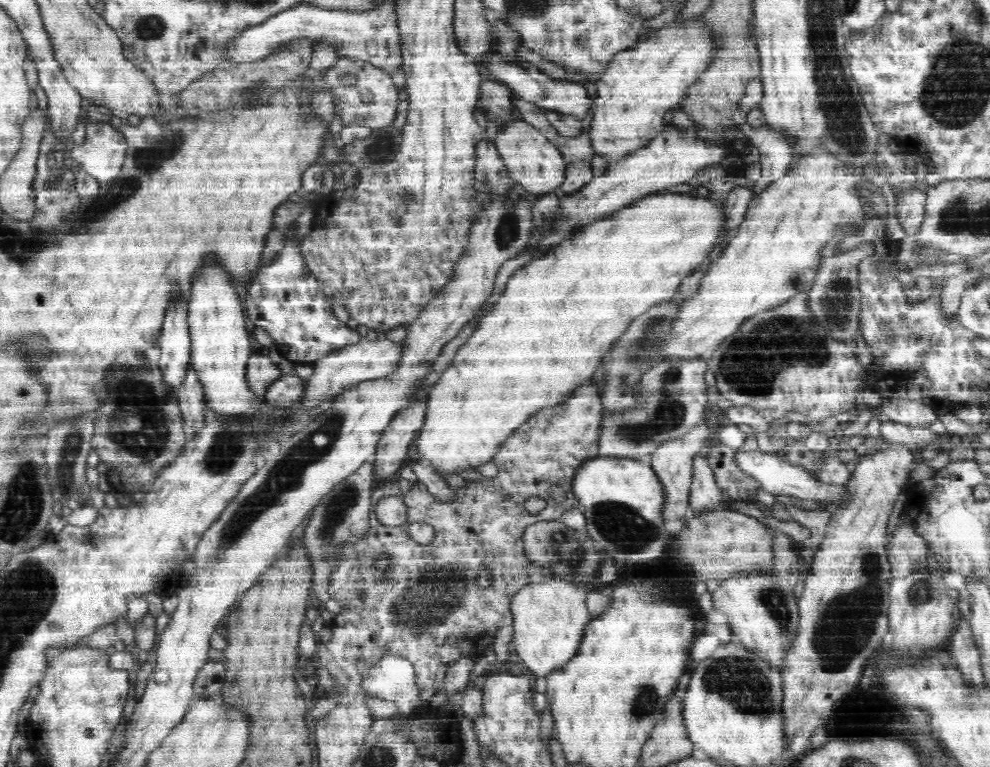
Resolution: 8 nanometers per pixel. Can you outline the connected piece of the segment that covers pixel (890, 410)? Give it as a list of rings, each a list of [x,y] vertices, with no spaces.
[[[884,400],[882,414],[890,421],[915,427],[927,427],[938,421],[938,413],[920,401]]]

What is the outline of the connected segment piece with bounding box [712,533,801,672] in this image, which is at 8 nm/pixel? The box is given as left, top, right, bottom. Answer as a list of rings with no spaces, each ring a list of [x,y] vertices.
[[[778,533],[774,544],[775,573],[766,576],[729,578],[721,581],[712,593],[713,606],[726,614],[728,626],[737,644],[757,654],[771,668],[784,672],[788,653],[793,647],[799,627],[798,594],[794,588],[800,582],[800,556],[791,546],[792,540]]]

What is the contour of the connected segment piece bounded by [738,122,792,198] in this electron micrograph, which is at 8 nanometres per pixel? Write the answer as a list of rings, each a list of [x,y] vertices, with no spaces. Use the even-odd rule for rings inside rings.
[[[744,122],[738,129],[752,141],[760,154],[761,170],[754,174],[754,186],[750,189],[752,198],[758,197],[776,180],[788,175],[792,165],[790,141],[764,126],[754,129]]]

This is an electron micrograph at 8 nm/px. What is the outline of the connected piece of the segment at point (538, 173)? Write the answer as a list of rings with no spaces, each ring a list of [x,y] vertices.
[[[519,117],[502,129],[495,138],[495,147],[504,161],[508,175],[520,191],[535,195],[557,193],[566,180],[568,162],[557,146],[535,126],[521,121]]]

